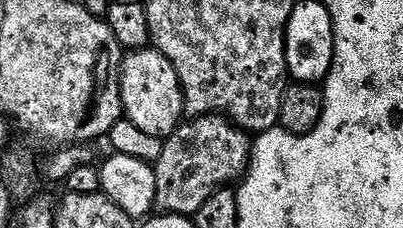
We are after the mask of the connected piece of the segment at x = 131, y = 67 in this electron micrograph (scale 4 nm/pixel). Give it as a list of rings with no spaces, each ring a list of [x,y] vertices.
[[[156,49],[129,52],[120,66],[118,85],[125,118],[130,119],[136,129],[144,129],[144,133],[152,133],[152,137],[161,140],[178,130],[184,119],[182,86],[168,57],[164,57]]]

